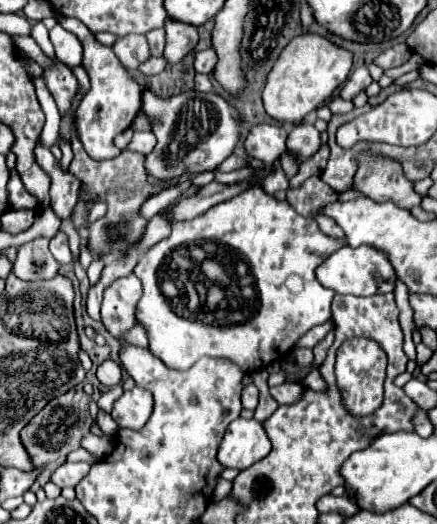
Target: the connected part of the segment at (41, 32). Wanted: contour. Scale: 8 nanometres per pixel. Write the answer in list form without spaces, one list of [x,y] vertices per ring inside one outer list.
[[[38,21],[38,23],[34,23],[32,25],[32,39],[42,47],[42,51],[48,55],[48,57],[54,57],[54,47],[52,47],[52,43],[50,43],[50,39],[48,39],[48,29]]]

